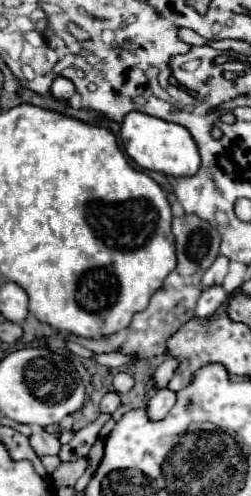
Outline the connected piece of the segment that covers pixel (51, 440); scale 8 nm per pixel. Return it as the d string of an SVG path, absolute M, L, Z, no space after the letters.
M33 427L33 433L29 435L29 443L35 449L39 457L43 455L57 455L59 453L59 437L55 433L45 431L43 427Z

